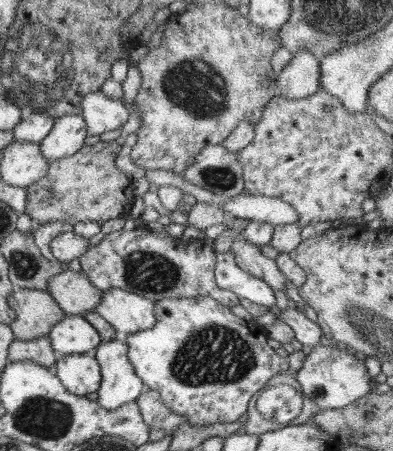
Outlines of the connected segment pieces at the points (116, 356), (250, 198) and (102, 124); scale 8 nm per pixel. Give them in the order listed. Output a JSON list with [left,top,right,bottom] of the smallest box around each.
[[93,338,146,410],[221,195,297,225],[81,91,129,136]]

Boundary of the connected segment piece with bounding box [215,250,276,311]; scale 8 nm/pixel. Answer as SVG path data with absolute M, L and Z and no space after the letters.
M230 250L224 252L216 251L215 257L215 279L220 288L235 292L236 296L249 300L261 311L268 310L276 305L275 290L264 279L252 276L249 272L240 268L237 265L233 252Z

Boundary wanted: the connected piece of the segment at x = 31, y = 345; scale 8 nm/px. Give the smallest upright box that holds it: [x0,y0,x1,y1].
[9,336,58,369]

